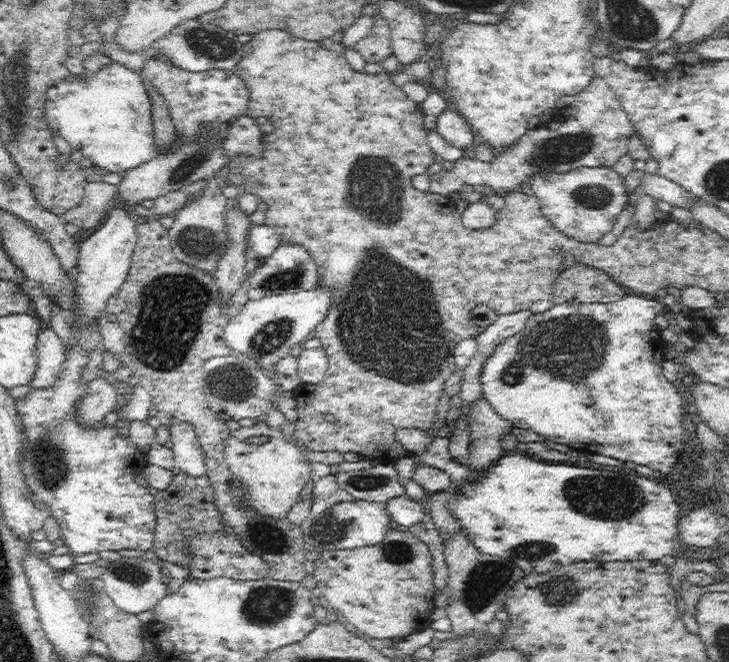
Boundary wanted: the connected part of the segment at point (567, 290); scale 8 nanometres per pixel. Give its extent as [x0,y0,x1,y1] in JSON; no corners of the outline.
[553,262,626,303]

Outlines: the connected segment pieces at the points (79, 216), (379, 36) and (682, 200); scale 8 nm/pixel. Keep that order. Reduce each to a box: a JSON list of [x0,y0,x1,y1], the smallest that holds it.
[[64,181,117,229],[354,14,392,63],[640,173,692,209]]

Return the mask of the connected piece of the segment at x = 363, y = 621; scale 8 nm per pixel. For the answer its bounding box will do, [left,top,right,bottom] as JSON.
[312,528,439,642]

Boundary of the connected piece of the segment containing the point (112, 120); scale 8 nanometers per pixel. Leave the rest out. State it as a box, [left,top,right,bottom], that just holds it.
[44,62,159,172]

